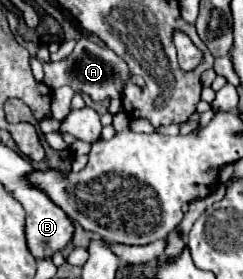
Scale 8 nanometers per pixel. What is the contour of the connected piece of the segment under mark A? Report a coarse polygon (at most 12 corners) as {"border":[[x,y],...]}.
{"border":[[76,42],[44,64],[50,90],[70,86],[94,102],[122,98],[140,76],[112,50]]}

